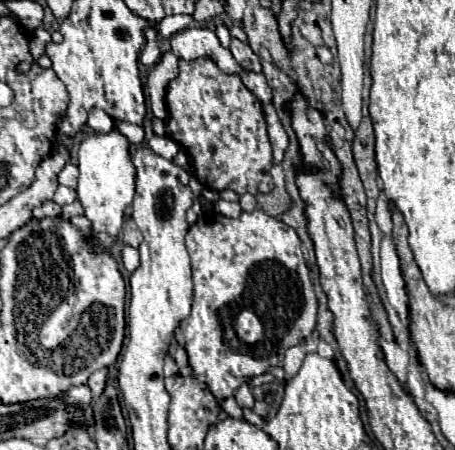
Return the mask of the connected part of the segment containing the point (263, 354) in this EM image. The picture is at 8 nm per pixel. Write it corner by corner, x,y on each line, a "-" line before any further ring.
261,209
251,213
243,211
237,219
209,211
189,227
185,245
193,269
193,309
175,329
175,339
189,353
193,377
203,383
217,401
223,401
231,397
243,381
263,375
273,365
281,365
289,347
313,335
317,327
317,299
297,233

